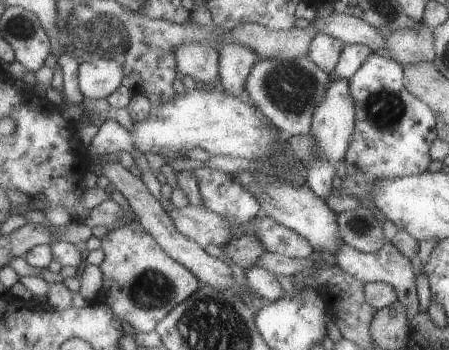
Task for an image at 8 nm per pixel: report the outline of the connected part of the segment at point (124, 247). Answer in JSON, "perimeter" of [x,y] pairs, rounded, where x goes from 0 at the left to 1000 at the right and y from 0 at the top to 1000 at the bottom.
{"perimeter":[[[307,626],[274,649],[254,649],[225,680],[232,746],[229,860],[241,866],[258,903],[290,926],[303,949],[332,949],[396,871],[445,831],[454,809],[405,749],[381,726],[316,643]]]}

